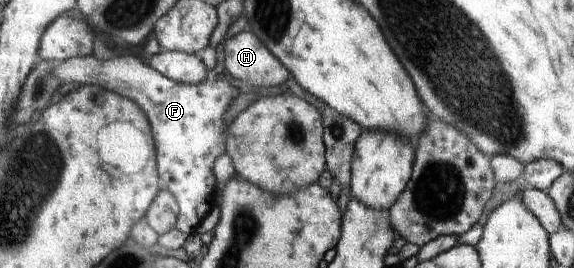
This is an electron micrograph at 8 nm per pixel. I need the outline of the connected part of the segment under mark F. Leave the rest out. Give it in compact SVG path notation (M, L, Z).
M93 56L70 58L53 64L53 74L63 83L98 83L100 87L134 99L134 103L142 107L156 141L160 187L170 190L179 205L175 228L188 235L196 232L200 221L219 205L220 191L213 163L226 151L225 115L230 104L241 93L239 89L221 77L209 77L199 84L177 82L151 68L146 61L124 56L114 56L108 60Z

